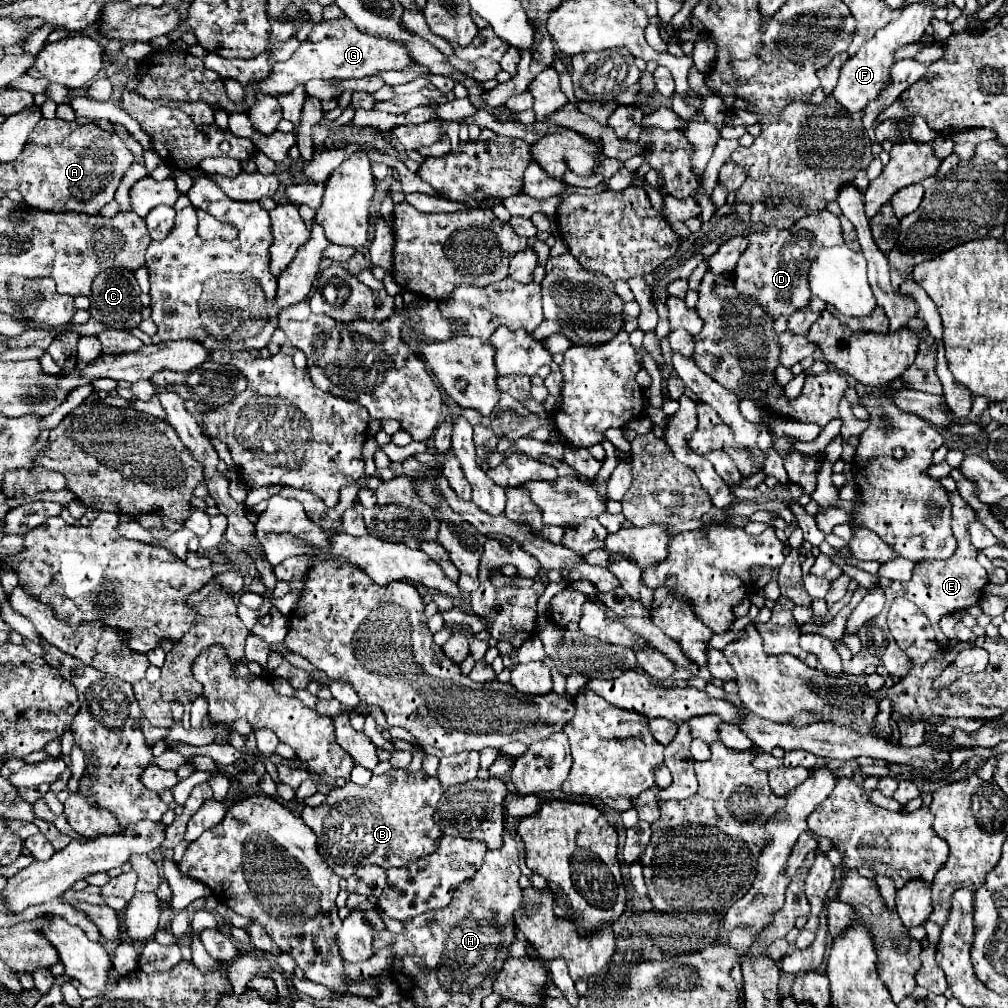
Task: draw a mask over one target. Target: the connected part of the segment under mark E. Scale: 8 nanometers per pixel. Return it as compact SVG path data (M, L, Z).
M950 493L950 503L952 503L952 531L958 537L956 553L946 561L920 561L920 563L916 563L914 575L910 581L904 581L904 583L892 581L892 585L884 589L888 603L894 601L896 597L904 597L904 599L910 599L912 603L916 603L920 607L920 611L930 617L930 623L936 629L938 637L944 637L942 631L938 629L940 617L978 603L982 597L982 589L988 583L986 569L978 563L978 559L976 559L978 551L972 545L970 533L968 533L968 525L972 521L976 521L976 513L958 493Z

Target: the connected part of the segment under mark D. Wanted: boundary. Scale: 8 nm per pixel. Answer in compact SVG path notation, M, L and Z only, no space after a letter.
M828 209L810 213L794 223L788 231L780 231L776 227L766 227L760 233L750 233L750 247L740 257L734 279L736 289L742 295L750 295L756 303L772 317L792 315L794 311L806 307L810 303L810 289L808 289L808 267L816 257L816 251L822 247L842 245L842 229L840 219L830 213Z

